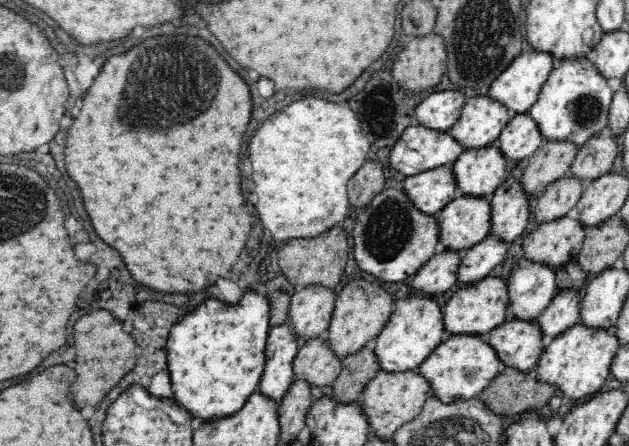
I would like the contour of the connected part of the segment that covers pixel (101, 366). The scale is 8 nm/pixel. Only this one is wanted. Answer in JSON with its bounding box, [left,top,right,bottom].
[71,311,138,407]

